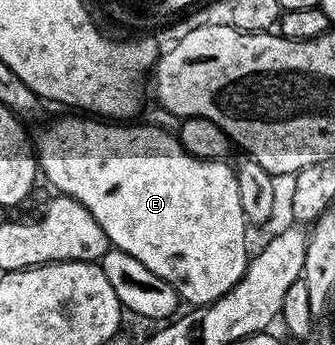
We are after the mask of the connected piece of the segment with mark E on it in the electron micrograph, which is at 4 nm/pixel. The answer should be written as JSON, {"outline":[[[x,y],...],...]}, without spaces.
{"outline":[[[75,116],[79,118],[59,118],[56,120],[52,126],[47,126],[43,131],[38,135],[37,133],[33,138],[33,145],[35,148],[35,153],[37,155],[37,161],[39,164],[39,169],[41,171],[42,177],[45,179],[48,178],[49,181],[52,182],[53,185],[56,186],[58,193],[60,195],[66,196],[68,198],[72,198],[73,200],[77,200],[83,207],[88,210],[93,216],[93,220],[97,220],[97,224],[101,224],[101,228],[105,232],[105,236],[107,237],[108,243],[116,250],[124,250],[125,252],[129,252],[129,256],[133,256],[137,260],[141,260],[141,264],[145,264],[145,268],[149,268],[149,272],[153,272],[157,276],[161,276],[161,280],[165,280],[169,283],[170,286],[177,291],[180,296],[180,299],[184,303],[190,304],[192,307],[197,306],[207,306],[211,302],[216,302],[218,298],[221,296],[225,296],[229,293],[230,290],[235,287],[235,285],[241,281],[243,278],[243,273],[247,270],[247,264],[249,261],[249,253],[247,254],[247,230],[249,231],[249,223],[247,221],[247,217],[243,215],[241,212],[241,192],[237,192],[237,176],[235,175],[234,169],[226,161],[216,160],[216,159],[203,159],[197,158],[195,155],[191,155],[189,151],[186,150],[179,141],[178,137],[174,133],[163,130],[161,127],[157,126],[149,126],[146,124],[139,124],[139,126],[119,126],[123,124],[116,124],[111,120],[96,120],[91,116]]]}

